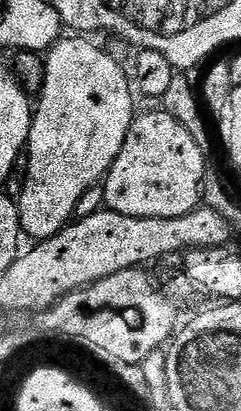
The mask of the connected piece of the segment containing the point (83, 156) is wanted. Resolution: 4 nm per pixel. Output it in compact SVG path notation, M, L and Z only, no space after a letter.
M61 38L48 49L44 64L44 85L40 88L40 101L37 99L34 104L32 113L32 129L28 135L26 145L26 160L28 156L28 177L24 180L24 189L18 195L18 207L20 210L20 230L25 237L29 236L29 241L39 242L50 238L54 234L58 234L62 229L75 217L76 207L78 206L78 198L82 198L82 194L86 194L86 190L90 190L90 186L101 183L112 168L113 162L118 158L118 154L122 150L122 146L126 142L126 134L130 130L134 119L134 111L132 112L132 92L134 96L134 88L130 83L130 76L124 73L124 68L111 56L108 52L103 52L96 44L91 44L88 38L72 38L76 40L67 40Z

